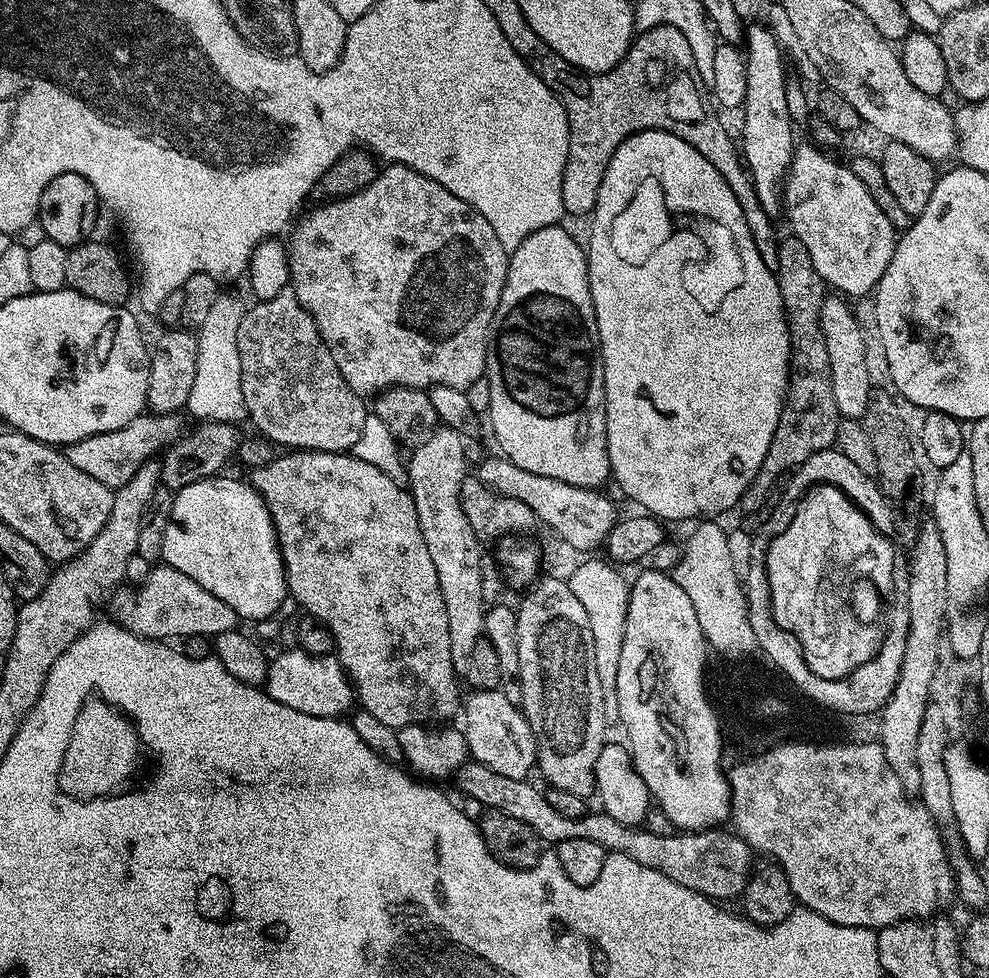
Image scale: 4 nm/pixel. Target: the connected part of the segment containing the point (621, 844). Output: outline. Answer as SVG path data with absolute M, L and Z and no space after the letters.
M475 762L463 764L454 777L454 783L460 787L459 795L461 797L478 798L485 810L510 814L510 818L518 818L518 822L526 822L526 826L530 826L530 830L534 830L534 834L538 834L541 841L548 843L549 840L549 845L555 846L562 842L570 842L570 838L587 838L590 842L602 846L607 853L626 854L626 858L634 858L634 862L642 862L642 866L650 866L650 870L658 870L662 874L666 874L666 878L674 878L674 882L678 882L678 886L686 886L717 902L728 902L724 900L732 900L735 896L737 899L743 893L745 886L748 885L750 875L748 863L754 859L754 853L747 842L741 836L737 836L735 831L723 832L723 827L717 826L703 832L676 830L670 836L650 834L639 827L617 822L615 818L610 818L610 814L606 814L603 810L589 810L584 816L566 818L566 814L558 814L558 810L554 810L554 806L550 806L550 802L546 802L544 792L541 789L536 789L530 781L531 779L528 778L523 780L506 778L506 774L498 774L498 770L490 770L490 766L482 766Z

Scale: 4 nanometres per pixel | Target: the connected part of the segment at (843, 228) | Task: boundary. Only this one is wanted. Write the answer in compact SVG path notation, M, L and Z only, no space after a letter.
M805 142L792 153L792 161L788 167L788 174L784 178L784 190L782 193L782 212L788 215L788 224L791 235L797 236L810 250L810 262L814 262L814 270L818 270L825 285L845 297L864 296L875 293L886 266L890 266L892 255L896 249L898 239L897 225L882 214L882 206L874 202L870 190L854 178L851 167L847 163L835 164L827 151Z

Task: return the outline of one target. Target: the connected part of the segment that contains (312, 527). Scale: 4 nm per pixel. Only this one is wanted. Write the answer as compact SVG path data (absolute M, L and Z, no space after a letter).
M288 450L277 455L266 466L251 469L250 483L258 495L266 502L270 518L274 522L276 537L280 543L280 553L284 563L284 573L288 583L288 595L304 607L307 615L320 621L333 636L334 655L340 661L348 679L354 685L354 696L363 711L374 714L378 722L397 730L411 724L435 725L448 722L452 715L462 708L462 692L456 685L458 673L454 670L450 658L450 629L446 627L446 602L442 602L442 590L438 586L438 574L434 571L434 562L430 550L426 550L426 538L418 526L418 514L412 501L412 493L397 477L387 476L378 466L362 462L355 454L346 452L309 452L307 450Z

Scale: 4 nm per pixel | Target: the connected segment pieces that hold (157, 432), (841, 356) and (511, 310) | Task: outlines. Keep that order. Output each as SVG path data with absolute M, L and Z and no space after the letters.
M141 414L122 430L94 434L90 438L82 438L78 442L67 445L63 449L63 454L75 468L90 474L90 478L98 478L98 482L102 482L102 486L115 490L126 486L126 482L130 482L130 478L134 478L134 474L139 468L148 460L153 459L161 449L175 444L180 439L185 431L180 419L181 417L176 414L162 414L161 416Z
M840 294L825 295L822 302L822 338L826 338L826 350L830 353L830 386L834 386L834 403L838 405L841 417L845 420L860 420L866 414L866 406L874 391L872 372L868 369L868 344L864 332L852 313L849 301Z
M551 224L549 228L539 228L522 246L518 246L508 257L506 286L502 286L502 298L498 298L498 310L494 310L494 322L488 331L488 353L486 354L486 375L490 382L490 406L486 419L492 423L492 432L500 443L499 451L514 466L530 470L530 474L542 474L542 478L558 478L558 482L570 482L570 486L579 488L603 489L612 475L608 443L606 442L606 402L604 401L604 364L600 360L600 339L598 322L594 314L594 302L590 298L588 281L588 258L586 248L580 244L560 224Z

